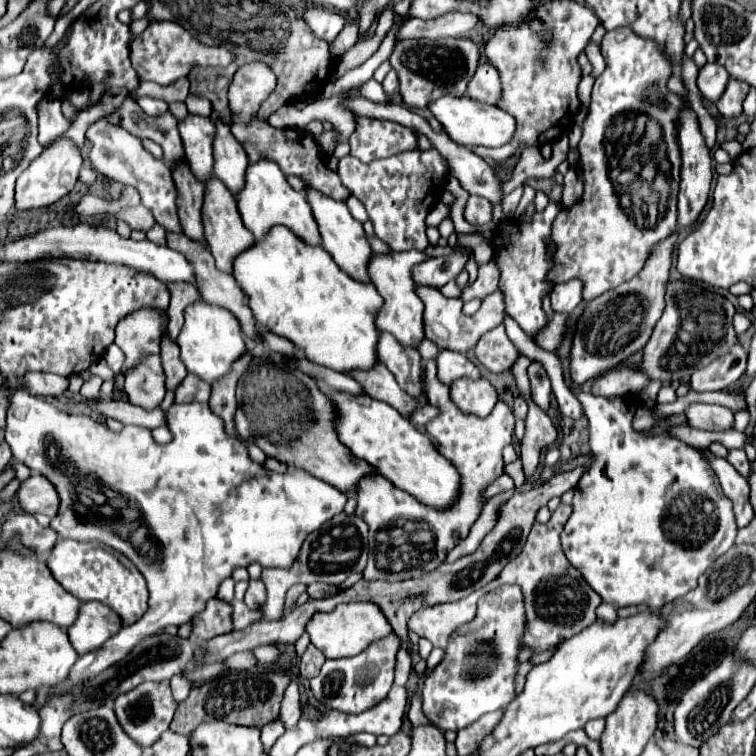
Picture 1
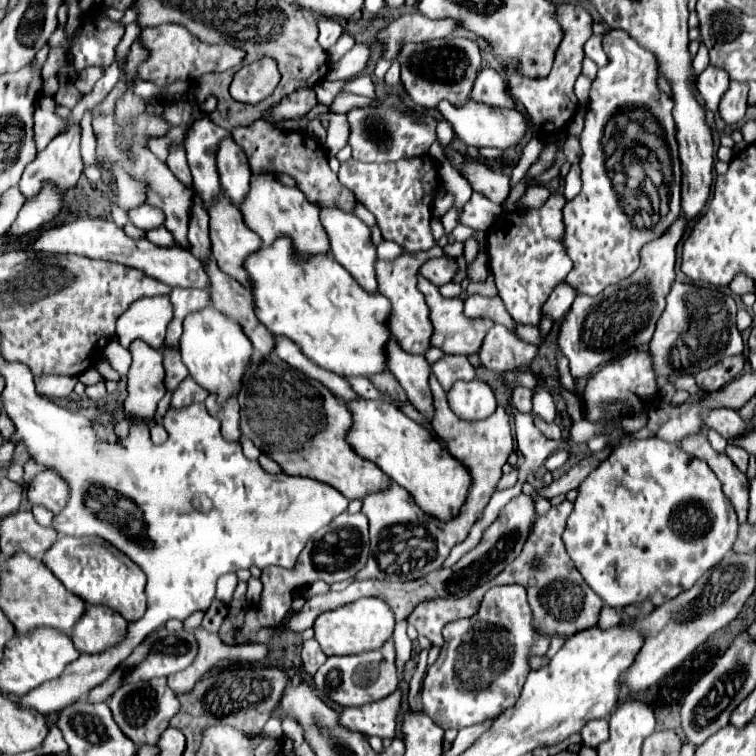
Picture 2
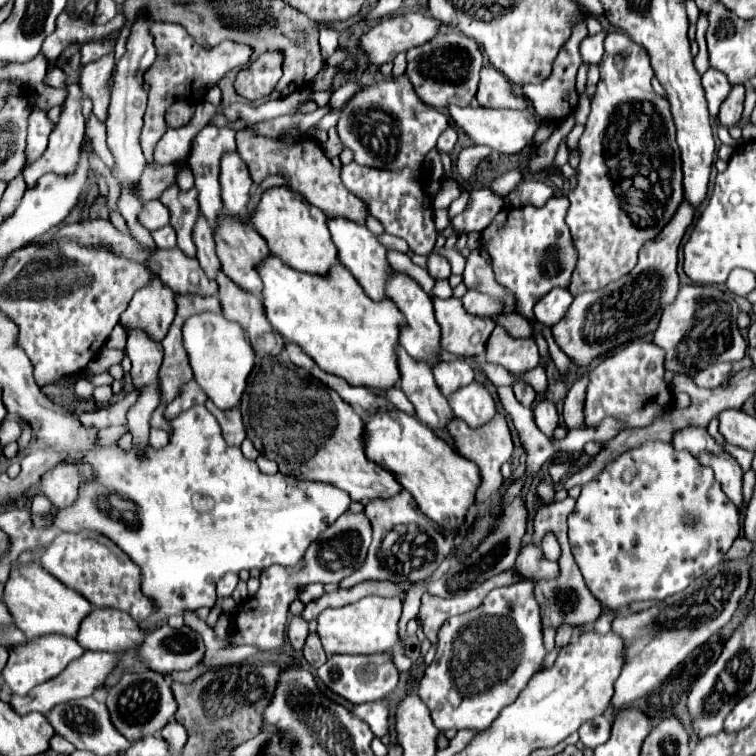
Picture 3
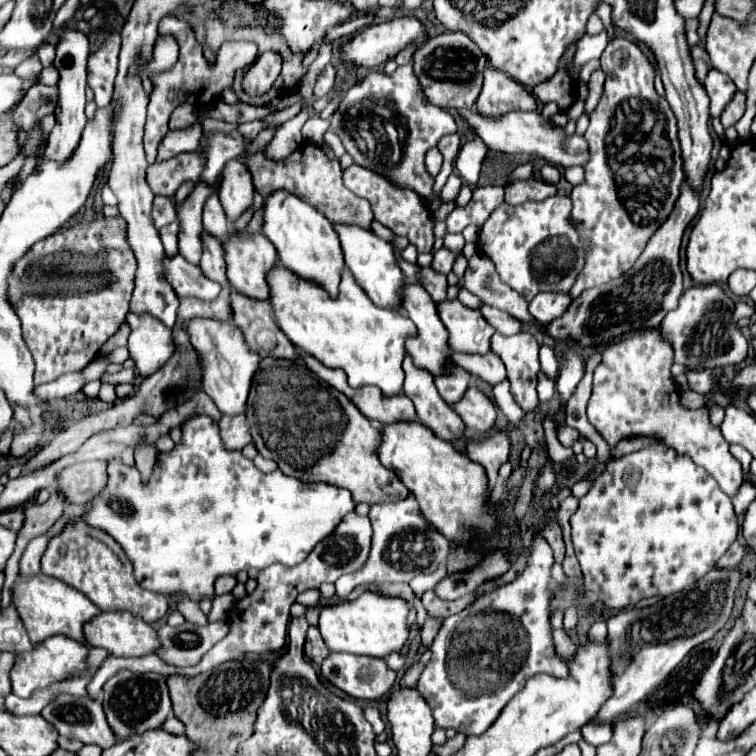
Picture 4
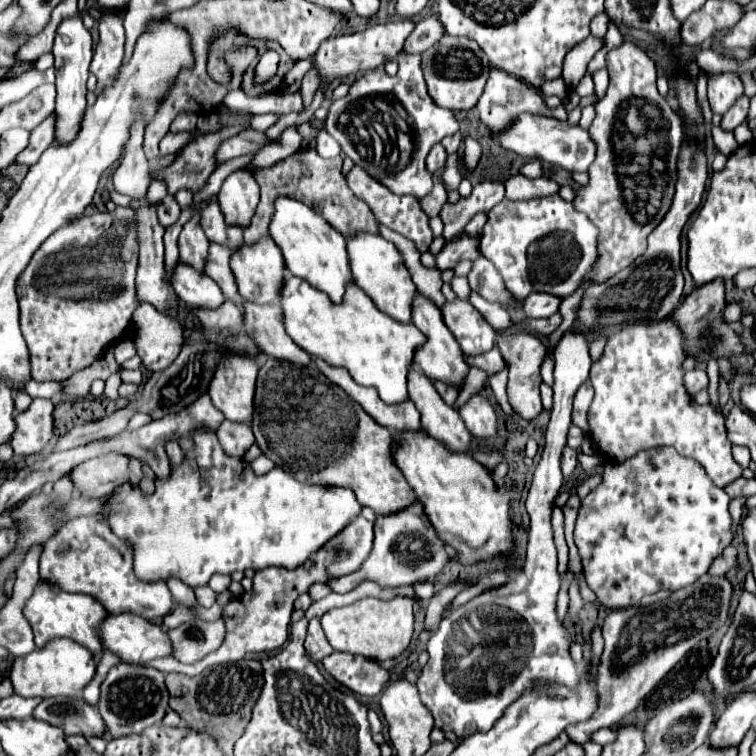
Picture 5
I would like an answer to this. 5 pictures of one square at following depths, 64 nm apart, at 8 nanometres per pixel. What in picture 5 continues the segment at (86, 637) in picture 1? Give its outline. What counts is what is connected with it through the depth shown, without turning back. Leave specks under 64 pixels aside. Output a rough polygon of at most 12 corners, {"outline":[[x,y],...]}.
{"outline":[[136,614],[104,618],[100,640],[124,662],[172,654],[164,628]]}

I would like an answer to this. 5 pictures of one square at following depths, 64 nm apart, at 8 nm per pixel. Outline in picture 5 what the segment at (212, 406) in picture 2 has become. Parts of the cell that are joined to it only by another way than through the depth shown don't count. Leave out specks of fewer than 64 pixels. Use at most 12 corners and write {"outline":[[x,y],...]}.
{"outline":[[224,420],[216,434],[224,452],[242,456],[254,444],[248,424]]}

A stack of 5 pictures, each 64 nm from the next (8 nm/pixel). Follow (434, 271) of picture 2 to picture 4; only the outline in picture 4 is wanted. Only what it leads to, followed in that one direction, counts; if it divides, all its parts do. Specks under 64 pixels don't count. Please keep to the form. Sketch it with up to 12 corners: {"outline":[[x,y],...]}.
{"outline":[[440,248],[434,252],[432,270],[448,274],[456,254]]}

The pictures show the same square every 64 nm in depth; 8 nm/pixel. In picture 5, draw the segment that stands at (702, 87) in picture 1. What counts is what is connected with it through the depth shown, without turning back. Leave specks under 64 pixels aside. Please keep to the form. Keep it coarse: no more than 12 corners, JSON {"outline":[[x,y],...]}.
{"outline":[[732,72],[708,78],[708,102],[724,114],[742,94],[742,82]]}

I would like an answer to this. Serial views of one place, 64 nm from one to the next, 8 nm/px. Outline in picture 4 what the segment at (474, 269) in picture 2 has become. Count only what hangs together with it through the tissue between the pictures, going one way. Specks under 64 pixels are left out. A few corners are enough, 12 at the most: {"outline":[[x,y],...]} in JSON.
{"outline":[[484,252],[468,258],[462,286],[546,332],[526,300],[500,280]]}

